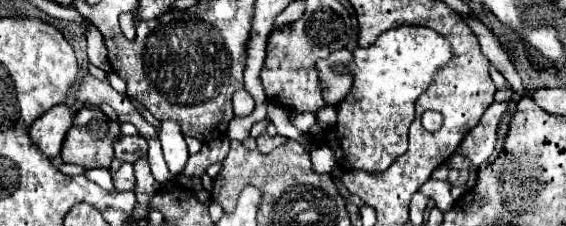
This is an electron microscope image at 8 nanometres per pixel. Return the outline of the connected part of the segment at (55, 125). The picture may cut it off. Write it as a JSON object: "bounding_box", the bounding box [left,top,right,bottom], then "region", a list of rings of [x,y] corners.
{"bounding_box":[29,103,75,159],"region":[[[59,103],[57,107],[51,107],[49,111],[45,111],[45,115],[35,119],[29,135],[33,143],[39,145],[45,157],[51,159],[61,153],[63,139],[69,127],[73,127],[73,119],[75,119],[75,111],[67,103]]]}

